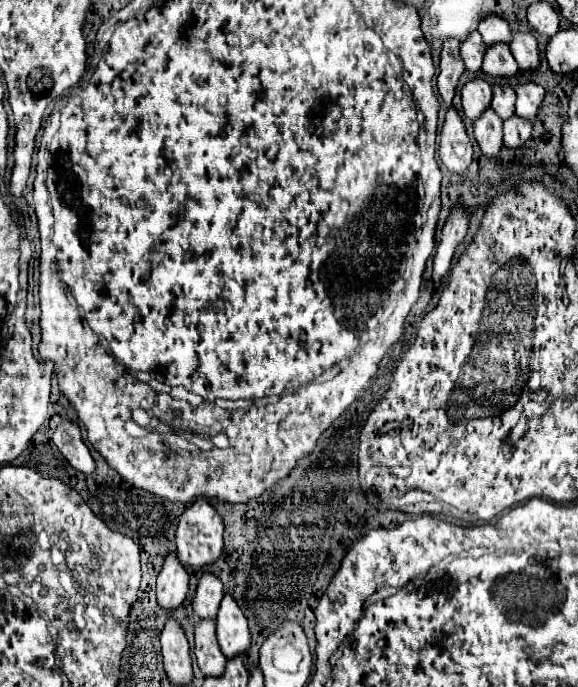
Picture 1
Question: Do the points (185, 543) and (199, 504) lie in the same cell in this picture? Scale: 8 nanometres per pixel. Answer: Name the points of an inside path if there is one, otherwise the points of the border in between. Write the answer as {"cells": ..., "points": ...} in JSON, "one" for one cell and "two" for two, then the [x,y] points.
{"cells":"one","points":[[182,522]]}

